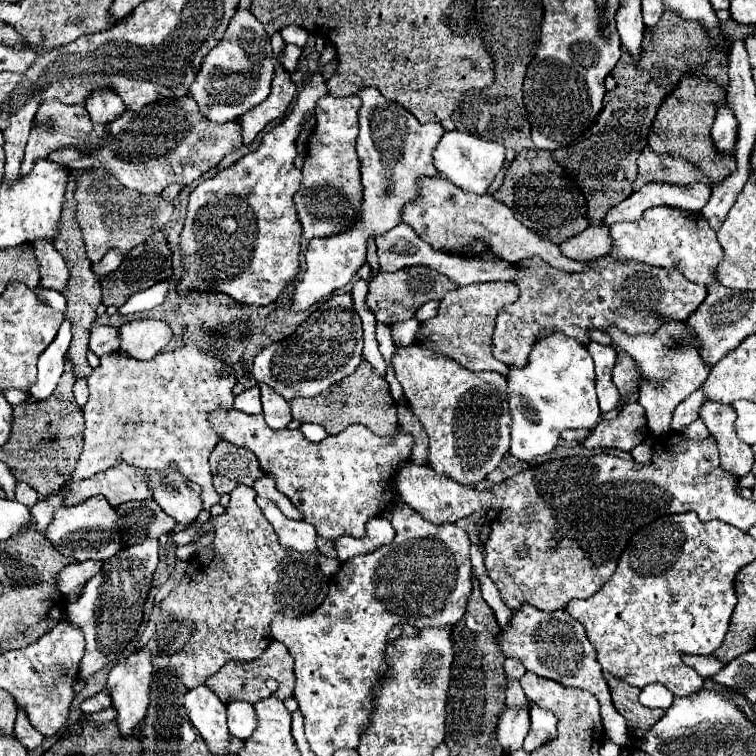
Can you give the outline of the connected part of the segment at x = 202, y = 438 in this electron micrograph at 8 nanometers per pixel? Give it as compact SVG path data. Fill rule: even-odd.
M193 336L179 344L179 348L159 352L147 362L105 354L101 356L101 366L93 370L87 382L89 400L83 408L85 444L69 482L91 478L119 462L157 474L175 466L187 480L201 486L203 508L209 510L219 502L219 494L211 484L209 454L221 436L215 436L207 418L217 410L233 410L231 402L237 378L231 370L231 356L215 356L211 342Z

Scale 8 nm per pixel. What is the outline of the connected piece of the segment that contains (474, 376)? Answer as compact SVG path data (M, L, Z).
M405 346L397 348L393 356L393 366L397 380L403 386L405 400L417 420L425 426L425 434L429 438L429 456L427 466L431 466L437 474L443 474L463 486L477 486L489 472L493 472L503 454L509 450L511 442L511 414L507 404L507 384L505 376L499 372L473 372L461 368L451 358L445 358L431 348L425 346Z

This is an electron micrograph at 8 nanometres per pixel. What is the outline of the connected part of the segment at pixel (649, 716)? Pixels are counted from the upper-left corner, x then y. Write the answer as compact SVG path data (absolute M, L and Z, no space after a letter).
M603 672L605 680L609 684L611 696L613 696L613 706L619 710L619 714L627 720L627 730L631 734L635 734L637 738L651 728L661 714L665 714L665 710L651 710L639 704L637 696L639 696L639 688L629 686L627 682L621 682L619 678L611 676L609 672Z

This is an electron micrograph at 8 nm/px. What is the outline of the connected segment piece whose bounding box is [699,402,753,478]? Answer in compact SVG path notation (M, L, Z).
M707 402L699 414L709 428L709 434L715 438L721 458L721 468L741 478L751 472L753 450L749 444L741 442L735 434L735 410L731 404Z

